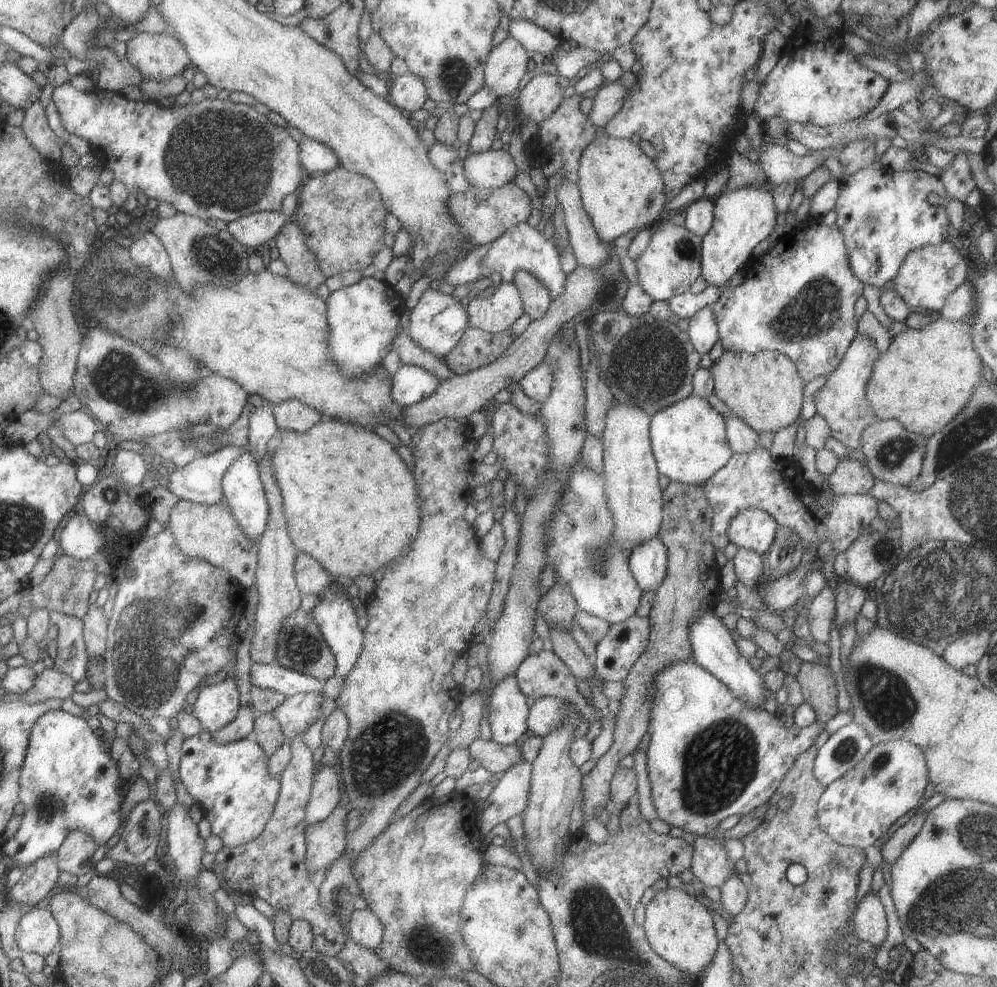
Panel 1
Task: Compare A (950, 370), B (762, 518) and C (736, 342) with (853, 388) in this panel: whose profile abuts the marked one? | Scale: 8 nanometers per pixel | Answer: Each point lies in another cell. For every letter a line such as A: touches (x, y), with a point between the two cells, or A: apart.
A: touches (865, 391)
B: apart
C: touches (842, 353)

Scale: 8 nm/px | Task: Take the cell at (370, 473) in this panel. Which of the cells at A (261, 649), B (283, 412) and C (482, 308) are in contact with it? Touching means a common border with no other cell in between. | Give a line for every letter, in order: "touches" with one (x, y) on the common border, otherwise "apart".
A: touches (282, 504)
B: touches (307, 428)
C: apart

